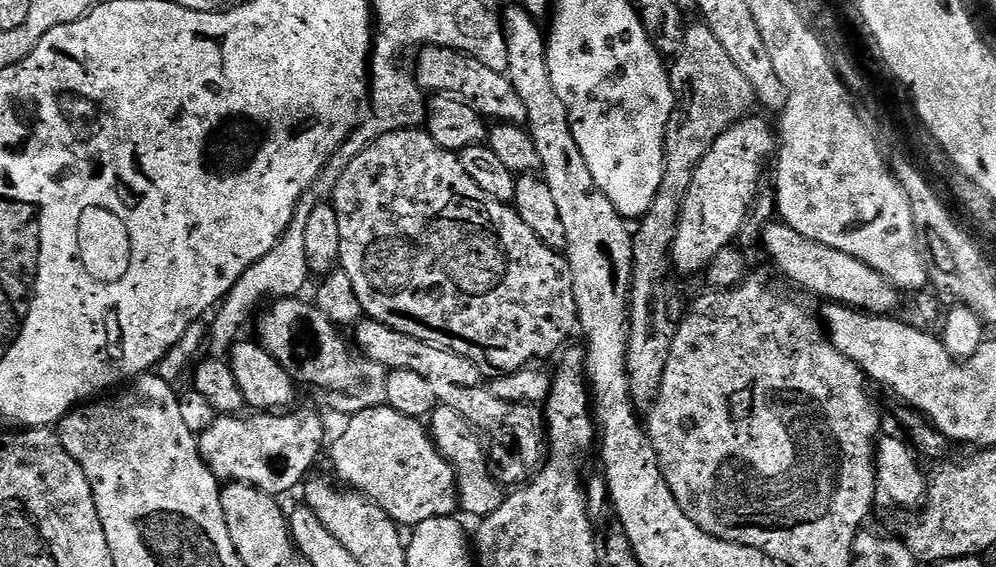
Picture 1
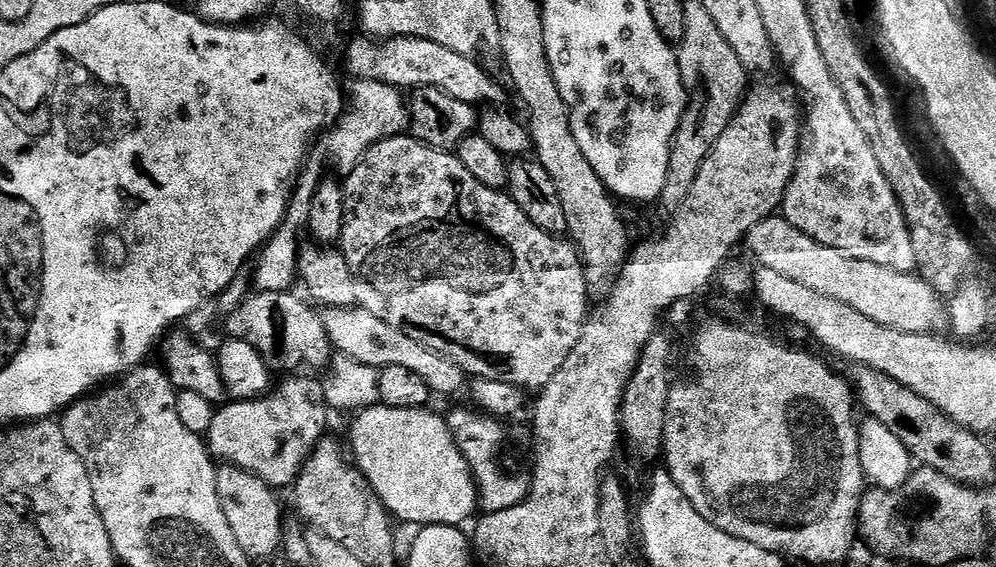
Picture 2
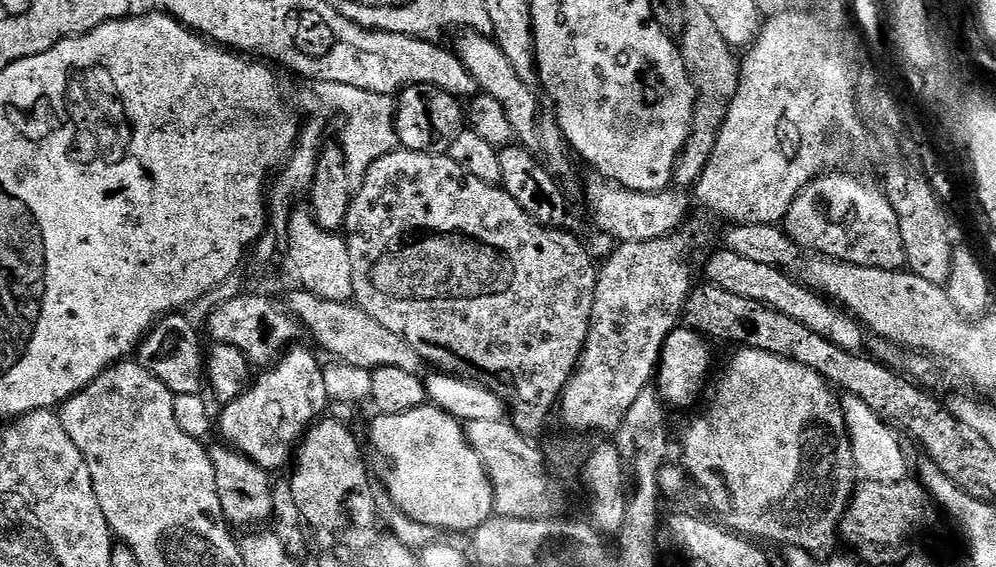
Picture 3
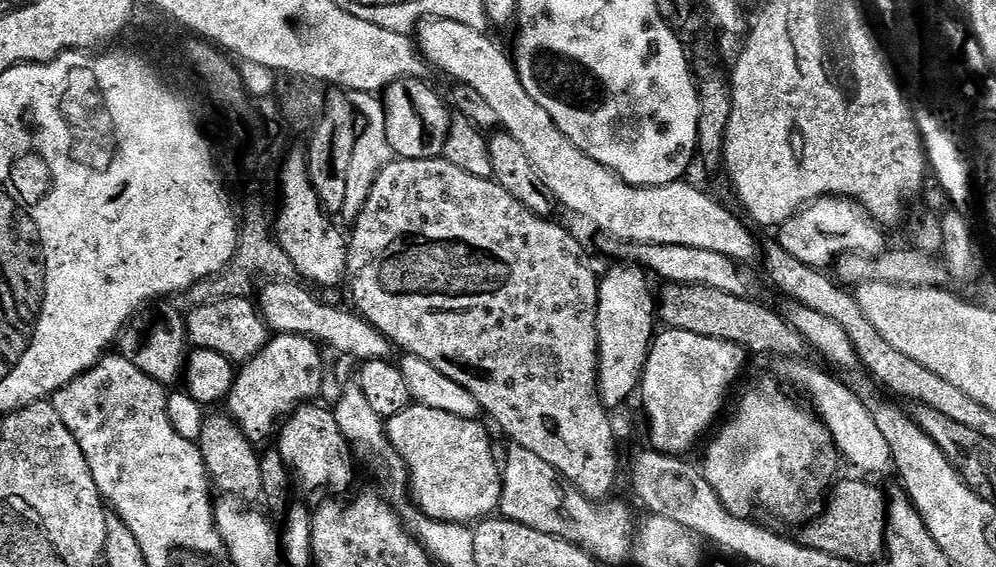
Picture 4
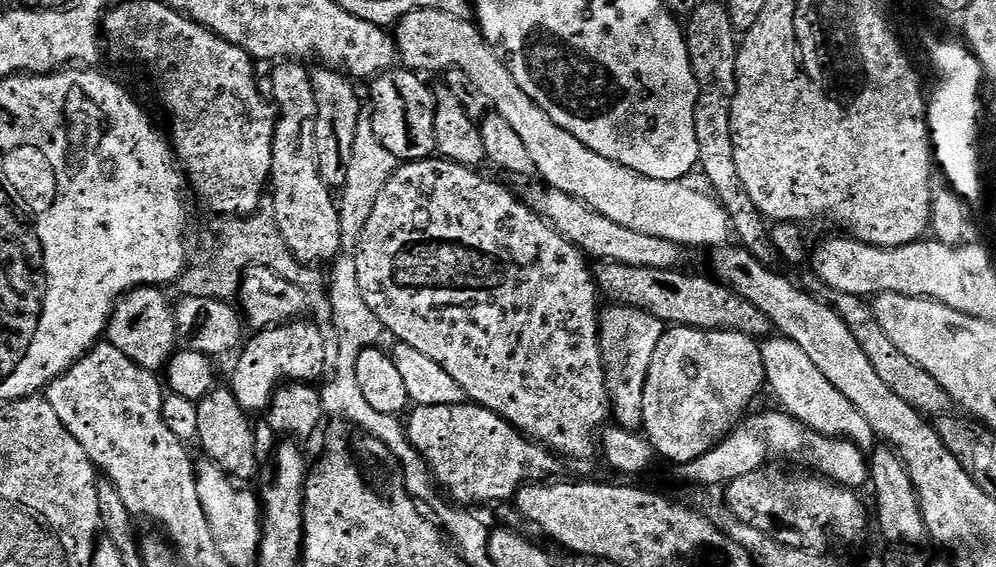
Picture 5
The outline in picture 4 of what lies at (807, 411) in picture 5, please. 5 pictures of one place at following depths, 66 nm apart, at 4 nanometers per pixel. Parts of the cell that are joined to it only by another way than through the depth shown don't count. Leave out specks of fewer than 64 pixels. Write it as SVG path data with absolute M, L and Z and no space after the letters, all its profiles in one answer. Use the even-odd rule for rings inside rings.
M800 358L789 359L785 363L788 365L785 366L784 372L794 383L801 384L812 395L811 407L830 430L841 457L847 463L849 460L860 474L889 471L892 462L890 442L886 442L886 437L879 432L870 410L860 401L860 395L856 393L855 387L848 385L847 388L842 381L827 376L823 372L825 371L823 367L815 368L812 364L803 364L804 362Z

